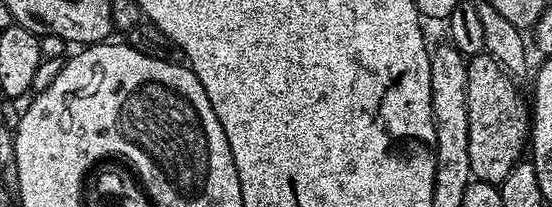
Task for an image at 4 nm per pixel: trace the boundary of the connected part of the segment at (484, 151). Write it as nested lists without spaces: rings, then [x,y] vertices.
[[[487,54],[474,56],[468,61],[467,70],[467,114],[469,115],[469,137],[467,150],[471,154],[471,170],[474,177],[488,184],[500,185],[511,174],[511,170],[522,159],[527,141],[531,136],[531,108],[523,97],[517,93],[517,88],[504,68],[497,64]]]

